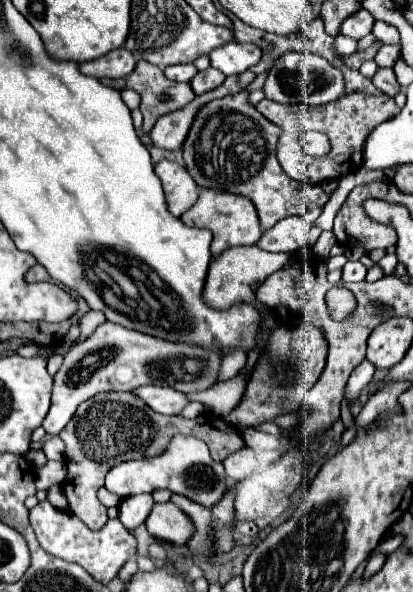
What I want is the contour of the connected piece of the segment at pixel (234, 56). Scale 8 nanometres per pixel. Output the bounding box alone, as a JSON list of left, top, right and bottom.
[209,42,261,76]

